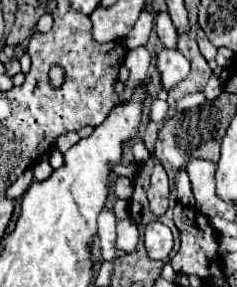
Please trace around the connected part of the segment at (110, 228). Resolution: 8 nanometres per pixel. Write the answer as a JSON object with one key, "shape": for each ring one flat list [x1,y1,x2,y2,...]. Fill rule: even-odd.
{"shape":[[104,209,98,217,98,237,102,243,102,261,112,261,118,253,114,249,116,239,116,215,114,209]]}

